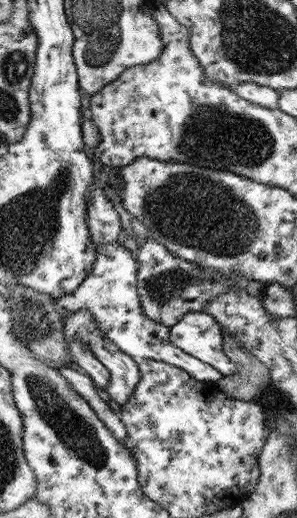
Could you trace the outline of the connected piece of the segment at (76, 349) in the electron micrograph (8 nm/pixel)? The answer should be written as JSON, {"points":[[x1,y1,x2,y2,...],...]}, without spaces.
{"points":[[68,339,68,348,72,353,71,362,83,368,85,373,94,379,96,389,103,396,101,392,106,388,110,380,109,370,95,357,95,354,91,351,90,345,86,345,85,341]]}

